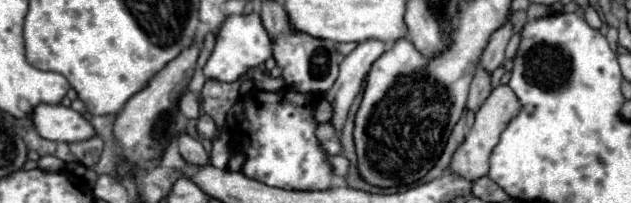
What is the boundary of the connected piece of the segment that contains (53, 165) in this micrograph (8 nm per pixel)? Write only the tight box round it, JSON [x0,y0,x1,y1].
[38,155,66,171]

